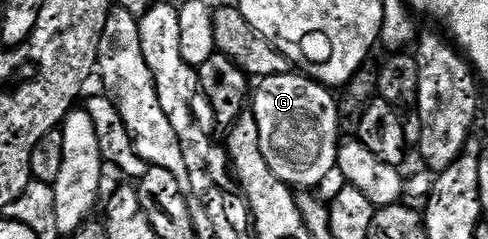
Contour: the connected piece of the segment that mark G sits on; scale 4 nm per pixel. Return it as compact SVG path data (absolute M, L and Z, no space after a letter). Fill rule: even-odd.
M299 72L275 74L259 79L255 83L250 98L250 113L258 120L258 140L270 172L278 176L287 186L293 188L316 188L319 182L328 178L328 173L336 170L336 157L340 151L340 110L336 107L336 98L331 89L320 85L313 78L305 78Z

